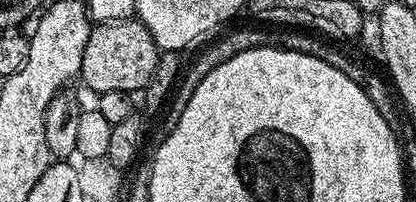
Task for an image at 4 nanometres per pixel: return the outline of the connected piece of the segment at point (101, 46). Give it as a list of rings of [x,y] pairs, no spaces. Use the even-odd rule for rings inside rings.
[[[136,18],[131,20],[119,20],[113,24],[96,24],[92,29],[90,38],[86,42],[86,50],[82,50],[82,66],[80,67],[79,79],[86,87],[96,92],[109,92],[110,90],[122,90],[129,94],[147,89],[148,83],[158,71],[158,65],[162,52],[147,26],[140,23]]]

